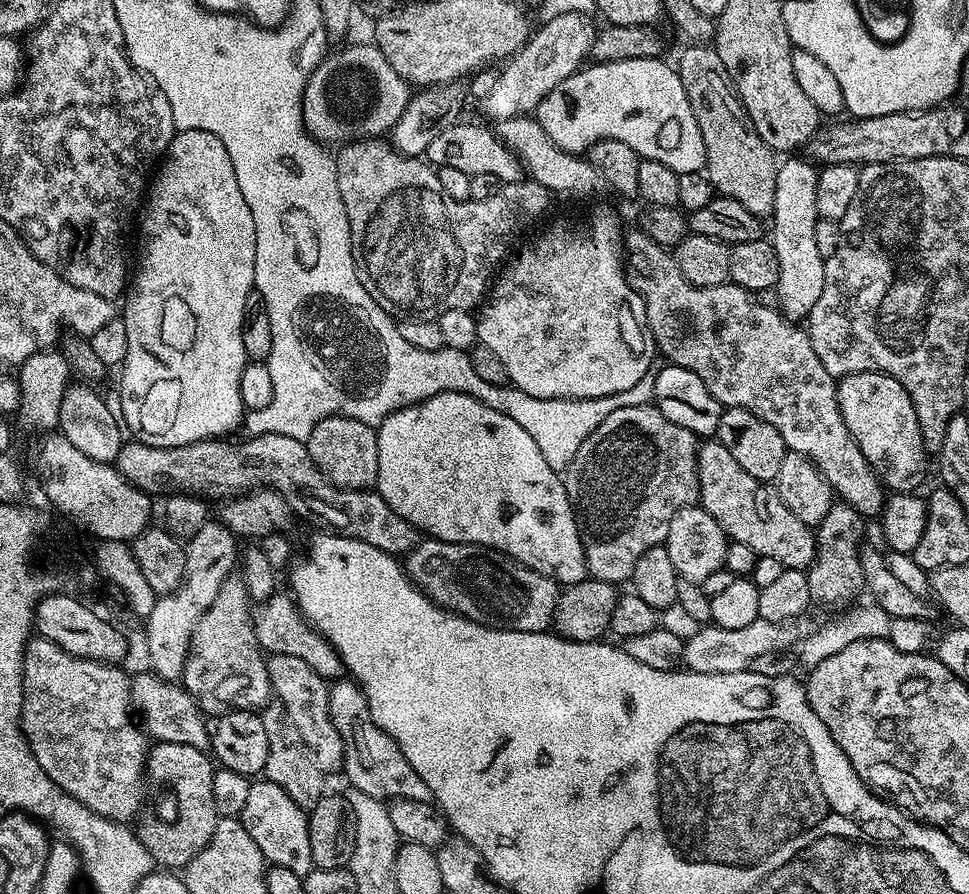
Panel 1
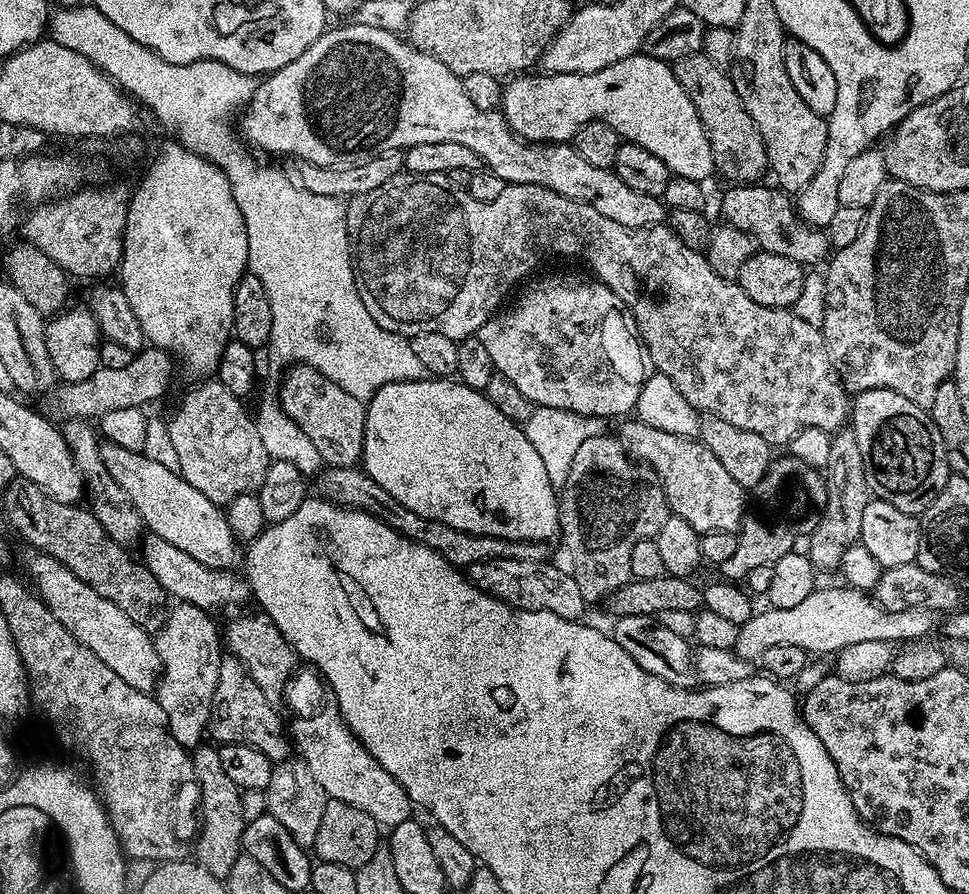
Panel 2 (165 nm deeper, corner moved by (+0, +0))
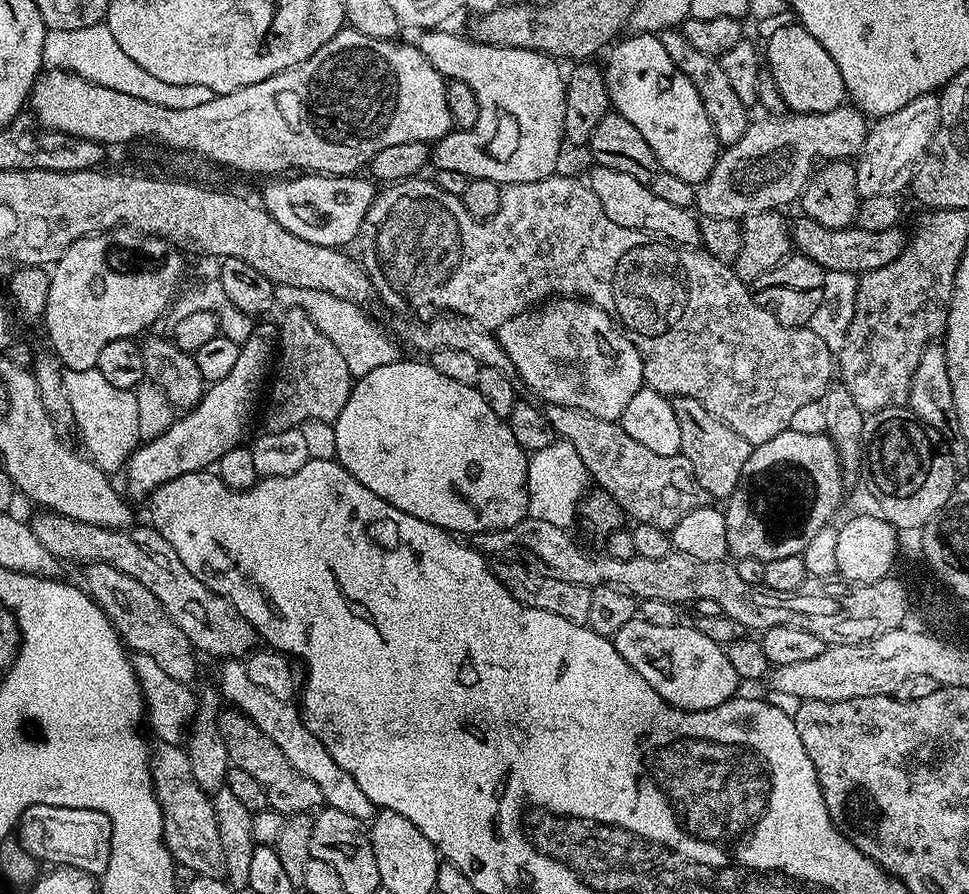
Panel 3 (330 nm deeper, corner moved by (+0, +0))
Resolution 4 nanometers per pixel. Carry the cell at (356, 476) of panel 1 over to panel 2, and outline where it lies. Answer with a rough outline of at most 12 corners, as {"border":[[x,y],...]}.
{"border":[[309,364],[287,369],[280,409],[333,468],[361,463],[365,401]]}

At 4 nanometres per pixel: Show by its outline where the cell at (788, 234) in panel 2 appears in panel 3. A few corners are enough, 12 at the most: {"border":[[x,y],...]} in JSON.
{"border":[[790,224],[799,255],[863,274],[902,254],[909,233]]}

